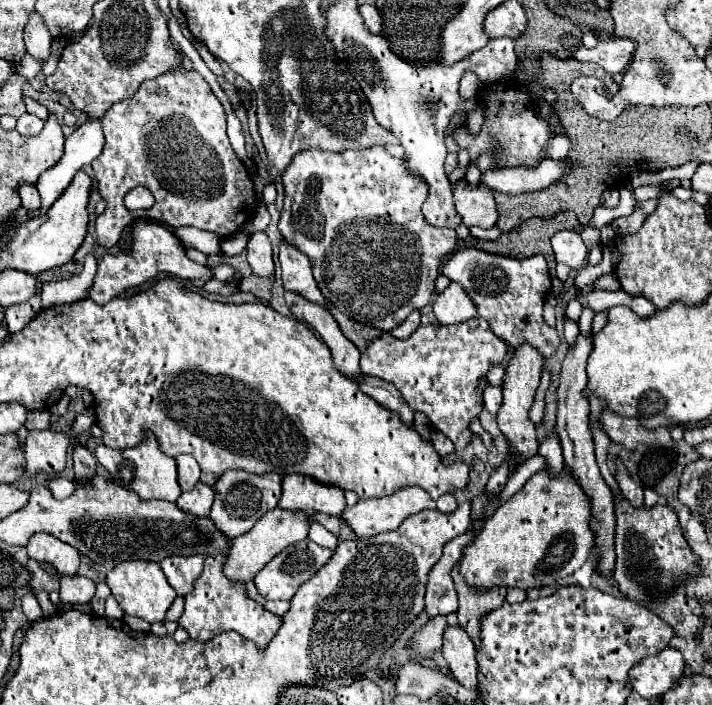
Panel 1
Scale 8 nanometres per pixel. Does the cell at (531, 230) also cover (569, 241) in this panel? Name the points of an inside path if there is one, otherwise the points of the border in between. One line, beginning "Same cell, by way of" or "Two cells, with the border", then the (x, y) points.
Two cells, with the border (557, 263), (551, 246), (551, 238), (556, 233), (558, 233), (558, 231), (563, 230), (575, 231), (576, 233), (580, 234)

